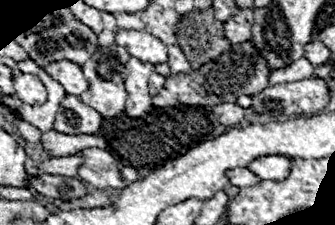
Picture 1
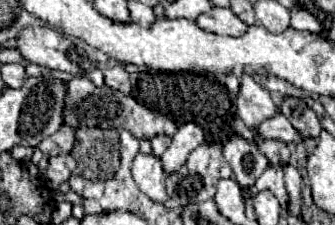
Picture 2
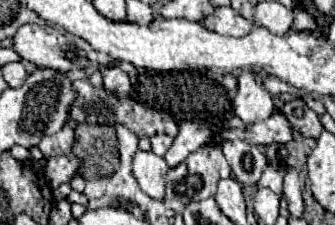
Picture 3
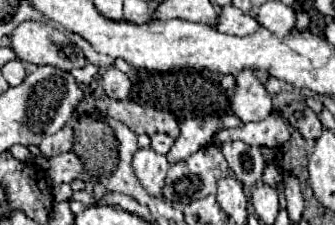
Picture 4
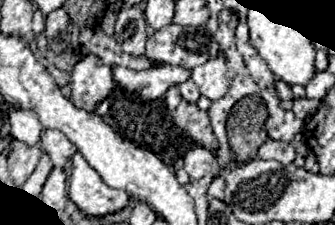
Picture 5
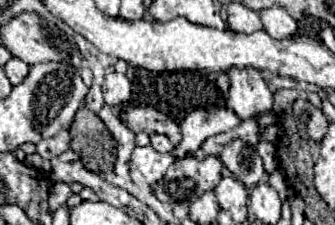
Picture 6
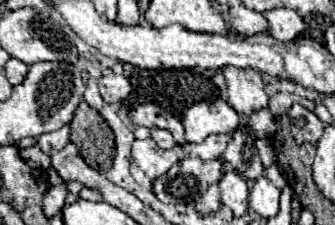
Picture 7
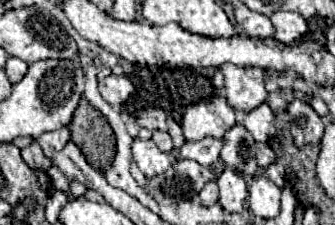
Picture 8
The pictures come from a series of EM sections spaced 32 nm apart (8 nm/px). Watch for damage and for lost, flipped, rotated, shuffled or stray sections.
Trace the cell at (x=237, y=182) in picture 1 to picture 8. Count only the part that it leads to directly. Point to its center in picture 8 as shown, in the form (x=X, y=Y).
(x=123, y=9)

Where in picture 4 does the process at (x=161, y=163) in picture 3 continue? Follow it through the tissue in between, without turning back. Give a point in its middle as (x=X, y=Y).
(x=150, y=168)

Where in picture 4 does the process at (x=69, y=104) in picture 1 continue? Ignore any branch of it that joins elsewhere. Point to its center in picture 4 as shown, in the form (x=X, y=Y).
(x=245, y=162)

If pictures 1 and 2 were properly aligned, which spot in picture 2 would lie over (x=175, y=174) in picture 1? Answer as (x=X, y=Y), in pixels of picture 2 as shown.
(x=197, y=58)

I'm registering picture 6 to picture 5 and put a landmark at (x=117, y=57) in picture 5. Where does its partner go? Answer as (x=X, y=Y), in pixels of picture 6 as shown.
(x=242, y=132)

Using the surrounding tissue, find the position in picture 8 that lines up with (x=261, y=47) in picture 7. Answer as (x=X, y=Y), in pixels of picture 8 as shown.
(x=262, y=46)

